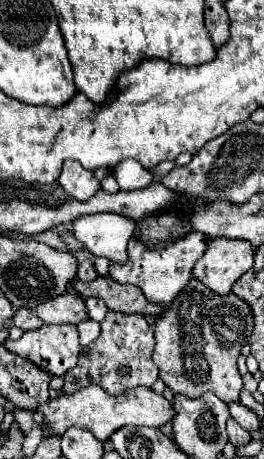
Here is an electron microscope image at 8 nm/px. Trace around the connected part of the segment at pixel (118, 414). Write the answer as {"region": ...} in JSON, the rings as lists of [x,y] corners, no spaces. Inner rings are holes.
{"region":[[[89,385],[73,395],[59,395],[59,399],[39,405],[37,411],[43,415],[45,425],[53,427],[55,435],[63,435],[67,427],[75,425],[75,427],[89,429],[99,441],[107,441],[113,431],[125,425],[161,427],[173,419],[171,403],[163,395],[145,387],[133,387],[133,391],[125,391],[121,395],[109,395],[103,387]]]}

